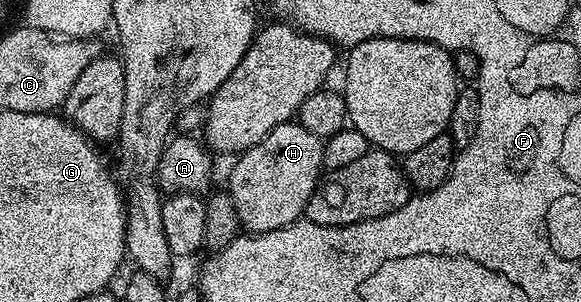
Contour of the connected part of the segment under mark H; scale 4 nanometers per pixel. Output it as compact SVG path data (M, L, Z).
M291 120L274 127L274 131L254 143L254 147L245 149L235 161L226 192L234 199L234 211L238 211L241 226L252 235L278 231L304 217L306 203L325 172L324 141Z

